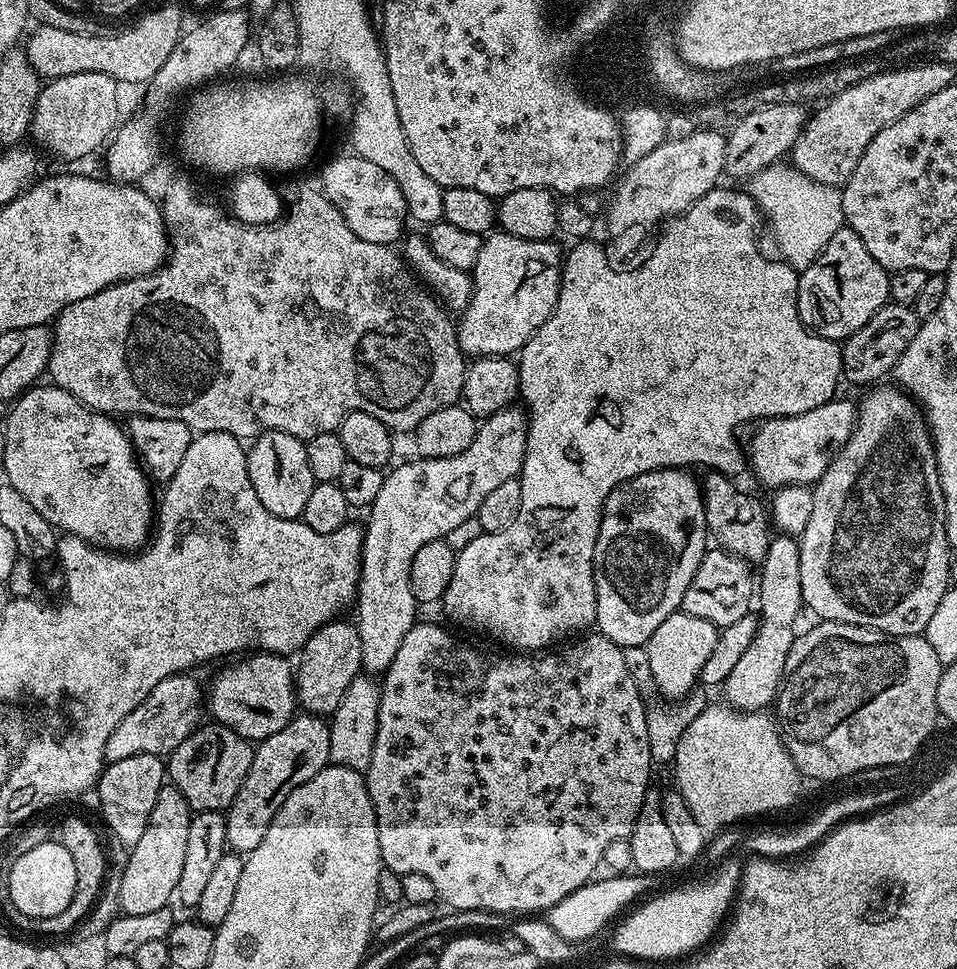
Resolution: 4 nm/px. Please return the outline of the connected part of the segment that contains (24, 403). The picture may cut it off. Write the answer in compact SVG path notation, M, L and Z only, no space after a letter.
M44 382L39 386L33 386L20 396L17 396L12 408L8 412L8 421L4 424L4 472L7 483L14 486L25 498L30 501L30 506L46 518L53 528L61 533L77 536L85 540L87 544L92 544L96 548L107 548L110 552L121 554L131 553L133 550L139 550L148 543L150 533L154 528L154 496L152 500L152 488L149 477L146 475L138 457L135 448L132 447L132 441L128 439L128 433L123 427L115 424L117 421L111 415L103 412L96 412L93 408L87 408L78 398L66 394L66 390L56 387L51 382Z

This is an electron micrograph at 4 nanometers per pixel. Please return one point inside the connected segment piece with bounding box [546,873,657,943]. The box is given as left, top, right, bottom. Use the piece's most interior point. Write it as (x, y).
(579, 916)

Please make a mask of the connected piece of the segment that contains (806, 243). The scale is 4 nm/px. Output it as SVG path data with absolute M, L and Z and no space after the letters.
M777 162L771 164L766 170L762 170L758 175L751 177L750 195L756 200L756 205L760 207L763 219L766 224L772 227L772 236L776 239L776 248L779 259L787 262L790 267L803 270L826 250L826 242L838 234L838 230L845 227L844 215L842 214L842 198L840 197L841 189L839 187L814 182L806 174L802 174L793 168L791 163Z

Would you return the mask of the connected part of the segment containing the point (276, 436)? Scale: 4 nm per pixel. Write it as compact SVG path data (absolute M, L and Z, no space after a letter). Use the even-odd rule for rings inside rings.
M263 432L251 441L247 454L250 486L254 486L258 502L262 502L262 506L266 506L266 510L278 518L301 519L310 490L317 484L310 470L310 458L306 458L305 441L285 432Z

